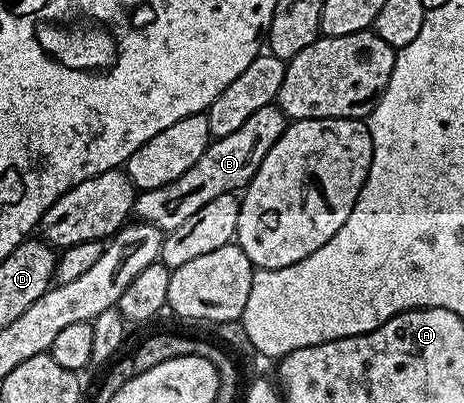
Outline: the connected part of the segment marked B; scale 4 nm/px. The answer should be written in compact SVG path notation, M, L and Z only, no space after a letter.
M272 103L261 107L261 111L253 111L253 115L249 115L249 119L237 127L237 131L214 138L201 159L197 159L197 163L193 163L193 167L189 167L189 171L185 171L185 175L178 177L172 185L142 190L135 198L134 216L146 225L170 231L181 227L189 215L201 211L201 207L217 199L217 195L238 194L246 189L257 167L261 167L261 159L269 155L269 147L281 139L288 124L289 119L278 104Z

